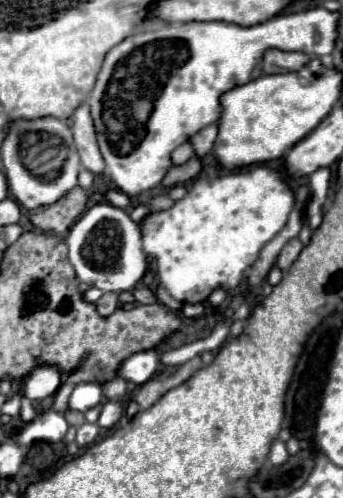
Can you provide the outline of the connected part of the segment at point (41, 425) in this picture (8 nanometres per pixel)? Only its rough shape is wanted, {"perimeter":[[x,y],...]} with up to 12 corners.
{"perimeter":[[50,408],[24,426],[18,442],[60,442],[68,422]]}

